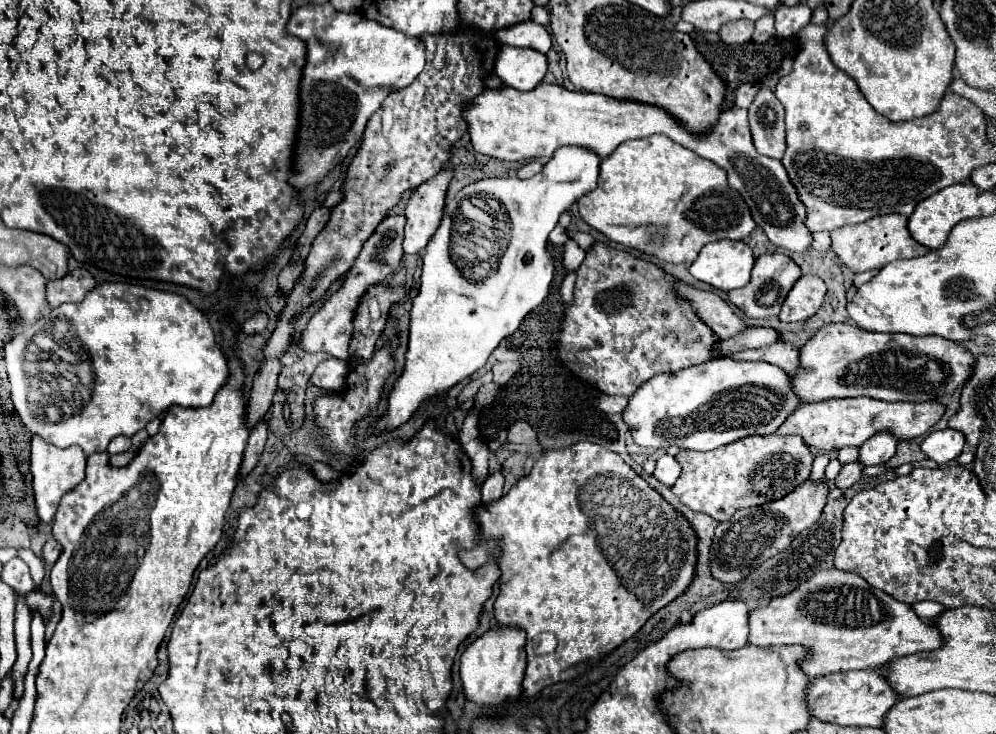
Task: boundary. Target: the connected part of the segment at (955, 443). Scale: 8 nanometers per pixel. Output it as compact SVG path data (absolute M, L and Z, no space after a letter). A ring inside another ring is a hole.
M942 429L942 431L928 433L926 439L922 441L920 449L926 453L926 457L944 465L962 453L964 443L966 441L964 441L962 433L958 433L954 429Z

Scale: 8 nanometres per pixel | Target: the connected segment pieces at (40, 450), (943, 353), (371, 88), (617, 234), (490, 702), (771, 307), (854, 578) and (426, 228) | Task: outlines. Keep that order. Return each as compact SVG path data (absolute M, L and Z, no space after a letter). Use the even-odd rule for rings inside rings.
M34 435L30 443L32 459L30 459L30 471L32 471L32 485L34 485L34 497L36 497L36 511L40 521L50 523L54 519L54 513L58 509L58 503L64 493L72 491L78 483L84 481L84 469L86 469L86 455L80 447L68 447L58 449L50 443L46 443L42 437Z
M826 325L800 347L800 365L790 373L794 395L802 403L816 403L834 397L872 397L882 401L926 401L954 393L972 373L974 357L954 341L942 337L914 337L904 333L866 333L852 325Z
M330 3L300 7L286 29L306 41L308 47L300 87L300 129L294 149L296 175L290 179L296 189L304 189L324 179L358 143L370 115L382 101L392 91L410 85L424 69L426 45L422 37L392 31L360 13L338 11Z
M666 135L626 141L608 155L600 163L598 187L578 199L578 211L590 227L606 235L610 241L668 263L692 263L706 243L718 239L744 239L756 227L746 201L728 185L726 171L716 163L702 159L692 149L674 143Z
M498 627L466 647L460 659L460 677L468 701L486 707L498 707L502 703L508 703L508 699L514 701L520 697L526 669L524 641L526 641L524 631L516 627Z
M766 253L756 259L756 265L752 269L752 279L746 287L734 289L728 293L728 299L732 305L736 305L746 317L752 319L764 319L778 315L788 291L794 287L794 283L802 277L800 267L784 253Z
M836 567L818 571L810 579L802 581L794 591L774 597L768 605L756 607L748 613L750 635L748 643L758 647L768 645L802 645L808 649L806 659L800 663L802 671L808 677L828 675L834 671L852 671L852 669L878 669L884 667L890 659L904 655L932 651L942 645L942 635L938 635L932 623L922 621L910 605L892 599L888 593L870 587L860 575L850 571L840 571Z
M442 169L438 175L430 177L412 191L406 205L408 223L404 237L404 253L420 253L430 241L432 233L438 229L444 215L446 189L452 177L452 169Z

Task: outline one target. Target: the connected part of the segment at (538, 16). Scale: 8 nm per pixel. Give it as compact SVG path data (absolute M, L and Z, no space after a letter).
M536 5L534 9L532 9L532 13L530 13L530 19L534 21L534 23L540 23L540 25L544 25L544 27L548 27L550 25L550 19L548 19L548 11L542 7L542 5Z

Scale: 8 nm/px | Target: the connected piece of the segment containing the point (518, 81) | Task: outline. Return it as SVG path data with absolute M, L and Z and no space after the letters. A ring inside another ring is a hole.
M502 45L494 61L494 73L502 79L504 85L520 91L530 91L546 75L546 55L534 49Z

